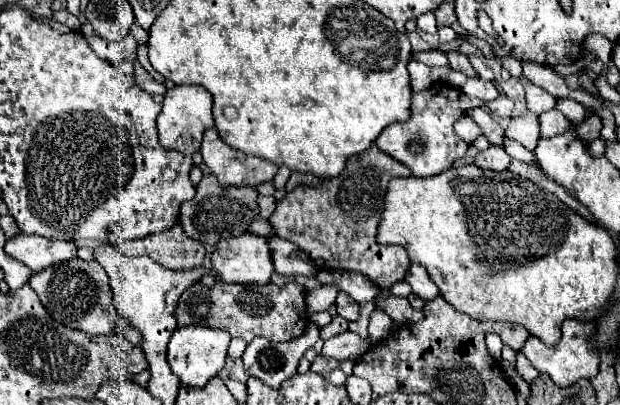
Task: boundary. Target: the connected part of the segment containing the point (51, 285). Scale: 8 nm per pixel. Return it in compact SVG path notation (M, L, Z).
M74 257L66 263L56 263L42 273L36 273L30 279L30 287L38 293L50 315L66 327L90 335L110 335L116 333L118 325L128 325L122 317L118 317L118 309L114 305L114 289L110 289L110 279L106 279L106 271L98 261L86 263Z

